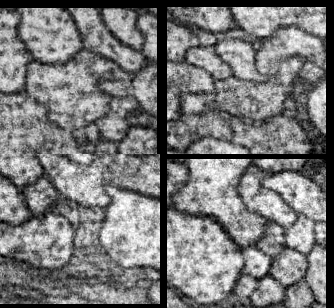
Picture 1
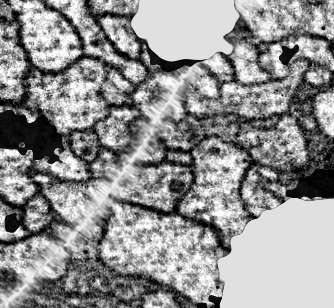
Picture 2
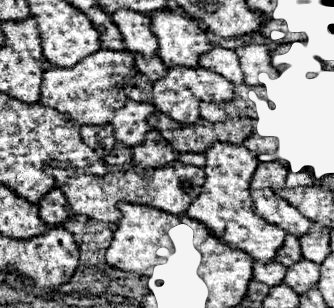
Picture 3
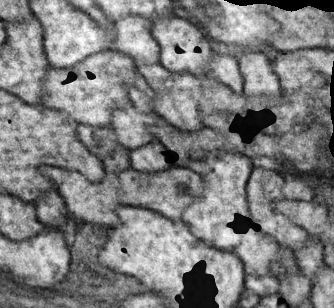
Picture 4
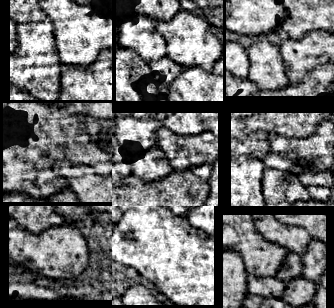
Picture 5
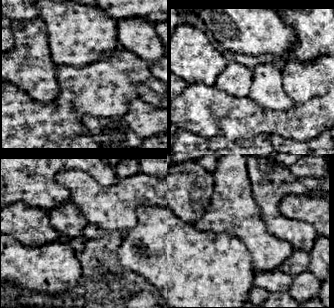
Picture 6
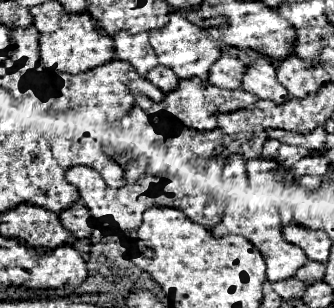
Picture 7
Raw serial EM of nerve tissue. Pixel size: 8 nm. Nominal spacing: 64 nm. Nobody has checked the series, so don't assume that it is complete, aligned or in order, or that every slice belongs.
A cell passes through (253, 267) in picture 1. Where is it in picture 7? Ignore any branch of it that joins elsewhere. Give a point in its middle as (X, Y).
(293, 289)

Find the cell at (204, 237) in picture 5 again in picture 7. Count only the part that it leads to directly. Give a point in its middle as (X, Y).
(208, 277)

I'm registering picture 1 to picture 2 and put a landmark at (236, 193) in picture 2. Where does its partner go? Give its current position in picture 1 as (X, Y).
(236, 193)

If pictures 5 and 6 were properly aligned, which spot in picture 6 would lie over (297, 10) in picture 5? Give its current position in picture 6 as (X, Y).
(297, 27)

